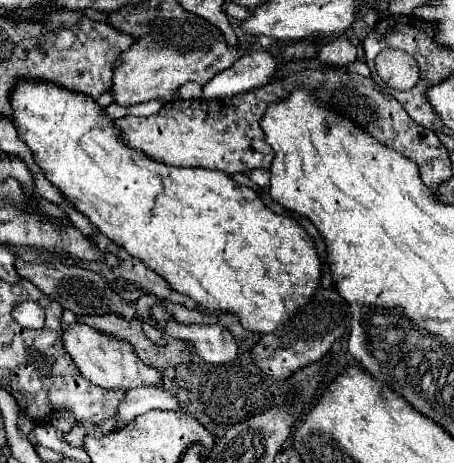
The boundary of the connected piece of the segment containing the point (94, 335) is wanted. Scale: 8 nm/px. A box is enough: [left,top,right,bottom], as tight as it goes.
[62,325,160,391]

